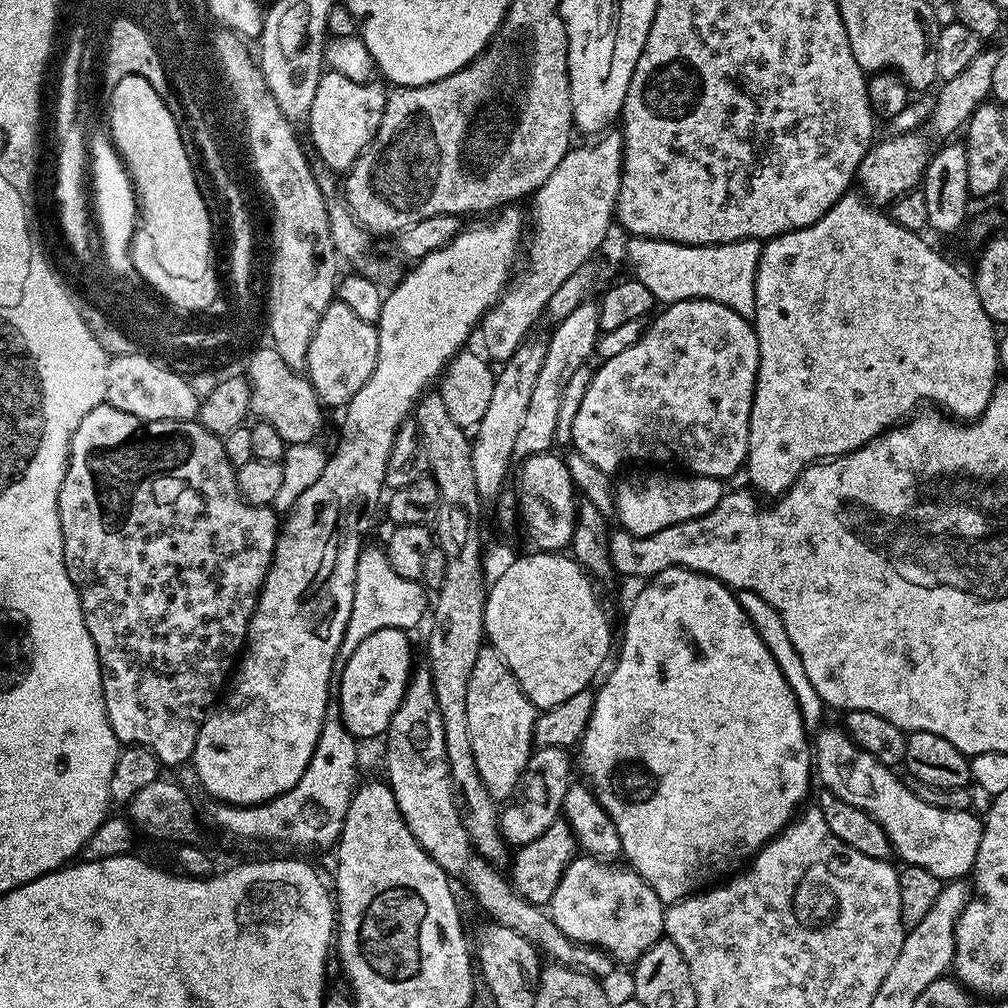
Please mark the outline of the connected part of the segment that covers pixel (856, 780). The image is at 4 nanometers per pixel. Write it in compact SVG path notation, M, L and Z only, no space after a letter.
M824 726L815 733L814 768L818 773L819 783L821 780L827 791L842 798L842 802L850 802L850 806L858 806L858 810L866 810L866 814L870 814L870 818L874 818L874 822L878 822L878 826L886 830L886 838L890 838L893 853L897 857L900 855L905 865L922 866L922 870L930 870L930 874L934 874L942 882L959 880L971 873L984 833L981 817L979 815L976 817L975 811L950 810L930 806L930 802L922 802L922 798L916 797L904 785L899 775L896 777L897 773L893 769L859 748L840 726L836 728Z

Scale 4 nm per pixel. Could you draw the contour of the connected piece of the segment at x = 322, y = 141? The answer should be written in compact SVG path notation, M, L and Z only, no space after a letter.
M331 70L325 71L318 82L318 90L308 111L306 125L308 124L312 144L316 147L321 162L326 167L340 172L339 174L347 173L355 160L364 153L365 148L376 137L388 101L385 85L376 83L359 84Z

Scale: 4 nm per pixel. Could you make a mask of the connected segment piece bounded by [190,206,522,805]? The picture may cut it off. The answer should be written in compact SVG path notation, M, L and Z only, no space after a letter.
M515 207L503 209L499 215L500 218L488 228L478 228L476 230L461 231L456 239L448 246L445 251L446 258L443 256L427 256L419 259L413 266L411 274L406 275L402 282L394 291L385 295L383 308L380 311L380 317L376 323L377 336L379 338L378 358L372 376L354 394L354 398L349 400L346 405L348 413L344 416L344 433L340 436L340 441L336 444L336 449L331 449L326 466L318 478L310 487L303 489L296 500L296 505L292 508L292 513L288 516L288 521L281 523L278 528L276 538L276 549L272 555L272 565L264 579L264 588L260 592L260 600L256 603L256 609L252 615L252 620L248 624L248 639L242 649L242 655L235 665L234 671L230 676L230 683L223 693L222 699L209 711L204 725L200 728L198 742L194 746L191 767L196 767L196 776L200 779L200 784L213 796L214 801L223 802L225 805L253 805L262 804L274 797L290 790L300 778L303 771L306 770L307 763L310 762L311 755L314 753L315 744L319 740L319 732L322 730L323 715L326 714L329 689L334 684L334 669L336 664L336 651L339 653L342 648L342 634L346 630L346 622L350 622L350 606L354 606L354 574L358 566L360 550L365 543L364 531L368 528L368 511L380 500L380 491L384 488L384 475L389 475L388 455L392 449L393 438L396 436L397 425L392 424L392 400L397 400L400 404L411 405L420 399L426 391L426 387L432 380L435 381L442 373L447 363L458 353L472 328L483 319L484 313L495 304L505 289L509 281L512 269L510 270L516 250L518 240L522 232L522 218Z

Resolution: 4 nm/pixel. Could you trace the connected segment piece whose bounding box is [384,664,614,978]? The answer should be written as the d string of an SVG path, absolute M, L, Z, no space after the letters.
M426 664L417 665L408 680L407 688L403 694L403 702L399 704L391 718L390 726L384 735L386 742L386 782L394 794L398 804L399 812L406 822L415 840L428 854L437 862L439 868L447 875L456 880L465 880L470 888L475 900L482 911L485 912L489 921L510 926L522 938L526 938L545 957L551 958L555 963L565 964L571 968L579 968L581 972L589 972L597 978L605 978L612 972L614 961L607 952L601 948L595 948L592 944L580 944L576 940L571 940L552 920L551 915L541 905L532 904L524 900L512 891L511 883L500 873L501 869L497 865L488 863L475 852L469 835L466 834L465 827L462 826L461 816L457 812L457 807L453 802L452 779L449 774L449 762L446 758L445 734L442 727L442 714L439 713L438 700L434 695L433 676Z

